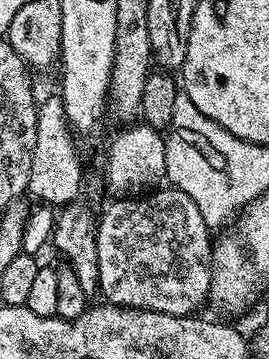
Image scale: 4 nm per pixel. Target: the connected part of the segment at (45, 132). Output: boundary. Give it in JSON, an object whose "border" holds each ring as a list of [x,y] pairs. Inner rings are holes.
{"border":[[[55,95],[39,105],[37,119],[37,143],[33,147],[33,167],[31,168],[30,196],[44,201],[47,205],[62,207],[78,202],[79,188],[83,185],[83,165],[75,154],[75,141],[70,121],[65,115],[62,96]]]}

